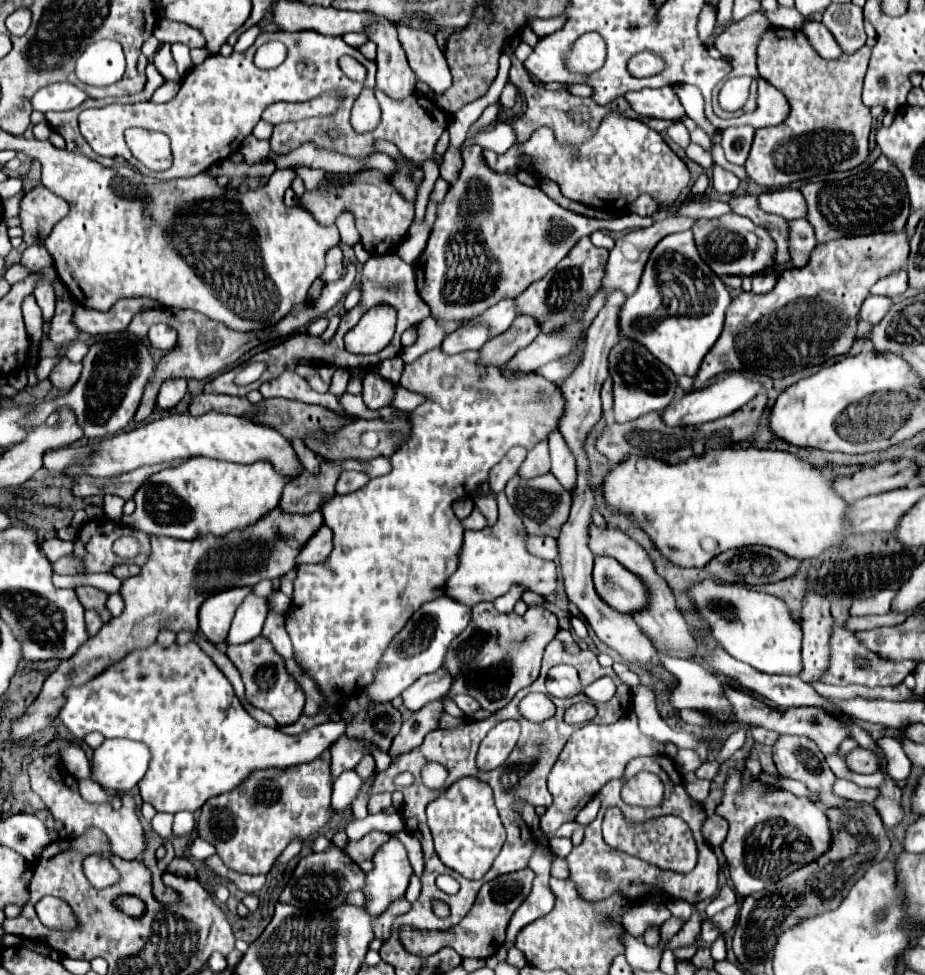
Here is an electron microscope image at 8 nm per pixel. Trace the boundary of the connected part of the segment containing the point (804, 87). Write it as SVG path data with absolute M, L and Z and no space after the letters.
M770 27L764 33L758 45L758 71L766 71L766 79L772 77L776 71L782 71L782 93L786 95L792 111L784 123L776 127L756 129L748 161L744 165L754 183L766 189L784 187L794 181L810 181L812 177L830 171L854 169L868 157L868 135L872 129L872 117L870 117L870 109L862 103L860 93L862 93L862 81L866 75L870 51L872 49L864 45L852 55L840 55L838 59L826 61L812 49L812 45L808 45L808 41L800 31Z

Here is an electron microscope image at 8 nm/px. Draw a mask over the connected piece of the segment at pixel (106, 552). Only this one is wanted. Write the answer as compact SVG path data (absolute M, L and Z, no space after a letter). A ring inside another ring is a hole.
M110 521L106 525L82 525L74 541L74 555L84 563L86 573L108 573L116 563L142 565L150 553L150 537L138 529L118 529ZM118 537L134 537L140 543L140 553L134 559L118 557L112 545Z

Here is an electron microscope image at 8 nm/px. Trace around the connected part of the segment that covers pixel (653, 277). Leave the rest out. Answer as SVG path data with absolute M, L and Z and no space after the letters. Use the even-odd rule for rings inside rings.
M690 231L664 237L652 251L638 291L626 299L620 311L620 333L642 343L656 359L666 363L674 375L694 377L704 355L712 349L724 327L724 313L730 305L726 285L700 259ZM658 319L654 335L626 335L630 323Z

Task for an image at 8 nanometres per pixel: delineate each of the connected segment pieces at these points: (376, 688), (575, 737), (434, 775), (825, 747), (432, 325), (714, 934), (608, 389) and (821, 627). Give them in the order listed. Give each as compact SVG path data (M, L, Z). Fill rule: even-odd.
M438 597L430 603L424 603L414 615L408 619L406 627L394 637L394 643L386 647L378 671L374 671L374 683L370 687L364 687L364 693L370 695L370 703L386 703L398 697L406 687L410 687L420 675L434 673L442 667L442 661L446 657L446 651L454 637L460 635L460 631L466 627L468 611L466 605L448 599Z
M628 711L612 725L588 723L572 733L566 747L562 749L556 765L548 775L548 791L554 801L546 807L546 813L540 817L542 831L556 831L564 821L572 821L578 811L606 785L610 779L620 779L624 767L630 759L640 755L662 755L664 745L648 739L638 729L638 717L634 711Z
M428 761L424 767L422 767L422 783L424 787L428 789L440 789L444 785L448 777L448 771L444 765L436 763L436 761Z
M722 681L722 685L726 687L726 699L730 699L730 709L734 711L734 719L738 719L738 723L752 723L764 729L772 729L780 735L806 735L810 739L816 741L816 745L820 747L820 751L826 753L836 753L838 745L848 737L848 729L846 723L836 719L834 715L822 711L822 709L814 709L814 707L794 707L794 709L786 709L786 711L779 711L772 708L759 698L746 693L740 687L730 685L728 681Z
M432 317L424 319L422 323L418 323L416 329L418 329L418 339L416 339L416 343L400 351L400 357L402 357L404 363L410 363L410 361L418 359L418 357L424 355L426 351L438 347L438 345L442 343L442 339L444 339L444 327L442 327L438 321L434 321Z
M702 923L700 925L700 933L698 933L698 941L714 943L716 939L718 939L718 929L712 923Z
M610 377L602 385L602 409L604 413L612 411L612 379Z
M806 593L806 605L802 607L802 663L804 669L800 673L800 679L806 683L816 683L822 681L822 675L826 673L828 667L828 659L830 659L830 631L834 627L834 619L828 611L828 601L824 597L820 597L818 593Z

